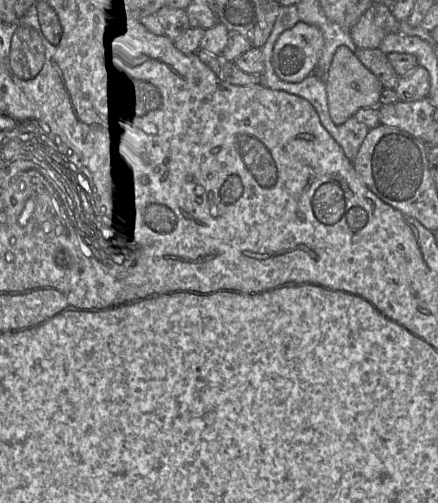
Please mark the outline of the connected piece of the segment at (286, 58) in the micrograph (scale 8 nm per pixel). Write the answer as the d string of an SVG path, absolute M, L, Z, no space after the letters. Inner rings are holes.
M303 21L283 31L278 37L272 55L272 66L278 77L298 83L316 73L324 45L321 30Z

